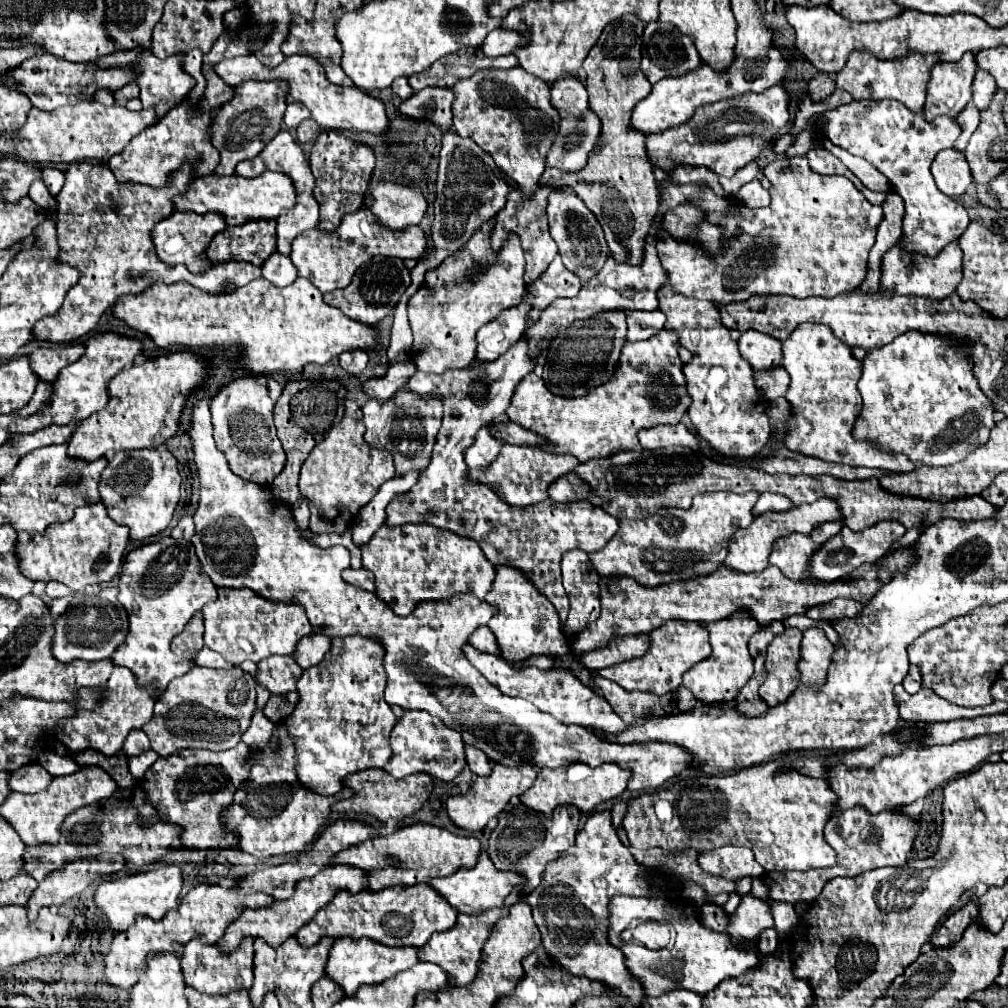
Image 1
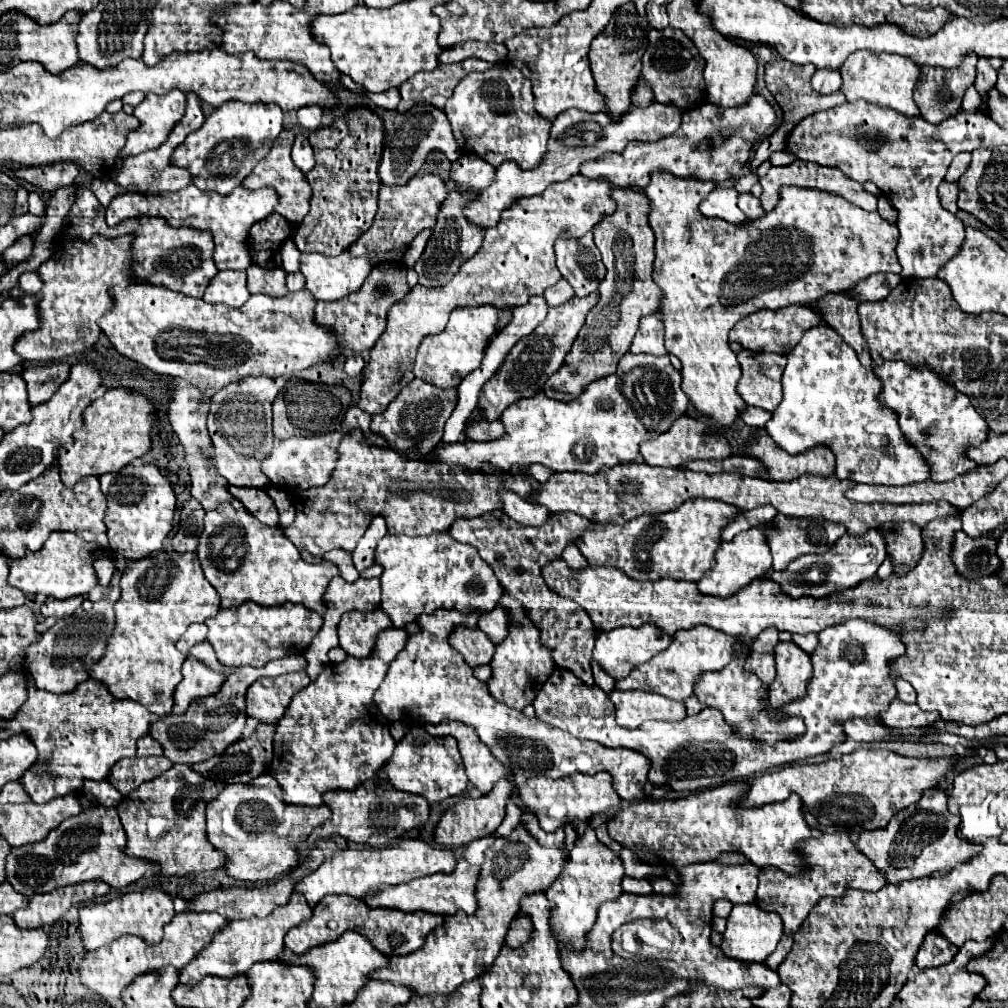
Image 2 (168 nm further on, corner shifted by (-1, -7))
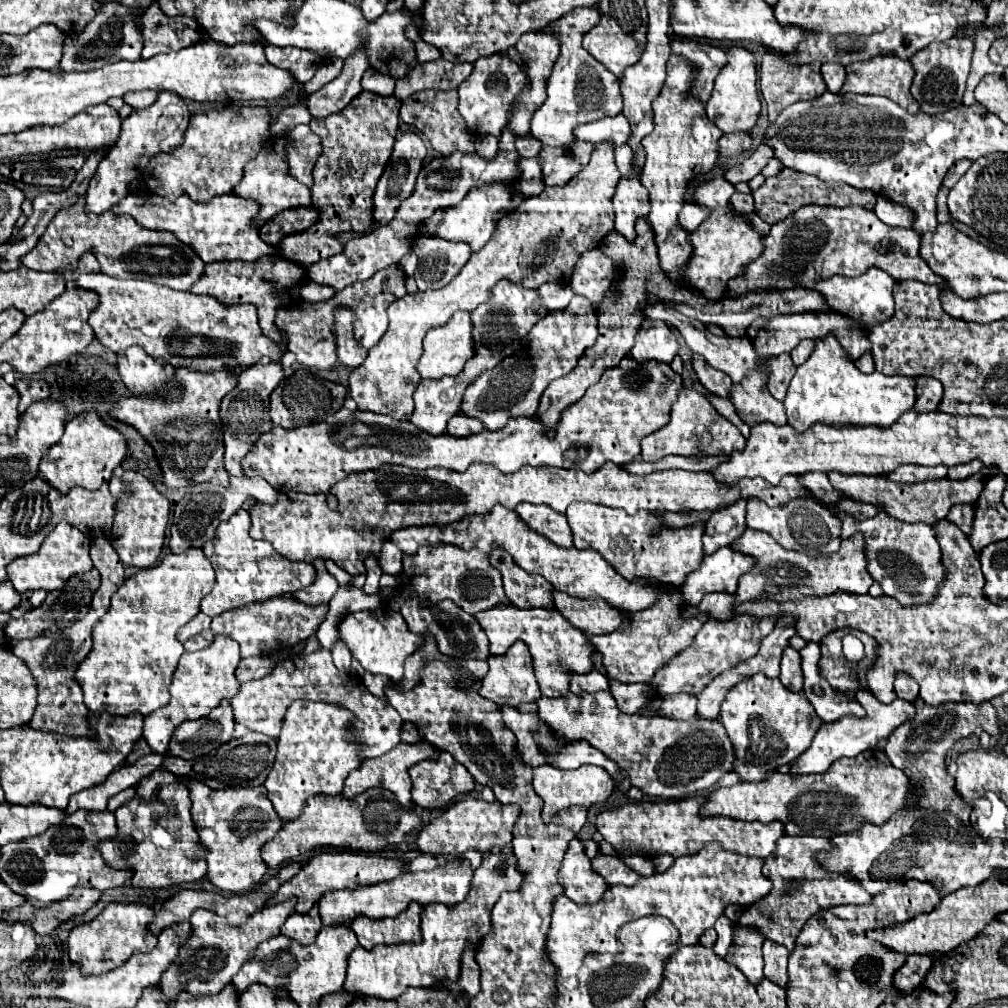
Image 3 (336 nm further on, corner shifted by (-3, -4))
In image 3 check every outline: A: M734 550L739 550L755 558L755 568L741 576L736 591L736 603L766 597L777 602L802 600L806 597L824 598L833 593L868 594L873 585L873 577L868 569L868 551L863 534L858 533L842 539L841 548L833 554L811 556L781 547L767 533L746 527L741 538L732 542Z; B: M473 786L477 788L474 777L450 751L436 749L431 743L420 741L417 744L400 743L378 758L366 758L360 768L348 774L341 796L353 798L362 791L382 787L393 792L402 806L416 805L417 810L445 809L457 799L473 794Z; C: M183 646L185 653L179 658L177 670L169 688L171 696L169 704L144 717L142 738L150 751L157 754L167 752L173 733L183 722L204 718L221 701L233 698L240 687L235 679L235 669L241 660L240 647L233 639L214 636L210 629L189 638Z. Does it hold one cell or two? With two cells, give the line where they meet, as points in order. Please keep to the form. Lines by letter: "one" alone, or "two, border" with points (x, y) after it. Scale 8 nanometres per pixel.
A: one
B: two, border (436, 749), (432, 758), (421, 759), (407, 770), (413, 804)
C: two, border (215, 636), (207, 647), (196, 651), (185, 651)

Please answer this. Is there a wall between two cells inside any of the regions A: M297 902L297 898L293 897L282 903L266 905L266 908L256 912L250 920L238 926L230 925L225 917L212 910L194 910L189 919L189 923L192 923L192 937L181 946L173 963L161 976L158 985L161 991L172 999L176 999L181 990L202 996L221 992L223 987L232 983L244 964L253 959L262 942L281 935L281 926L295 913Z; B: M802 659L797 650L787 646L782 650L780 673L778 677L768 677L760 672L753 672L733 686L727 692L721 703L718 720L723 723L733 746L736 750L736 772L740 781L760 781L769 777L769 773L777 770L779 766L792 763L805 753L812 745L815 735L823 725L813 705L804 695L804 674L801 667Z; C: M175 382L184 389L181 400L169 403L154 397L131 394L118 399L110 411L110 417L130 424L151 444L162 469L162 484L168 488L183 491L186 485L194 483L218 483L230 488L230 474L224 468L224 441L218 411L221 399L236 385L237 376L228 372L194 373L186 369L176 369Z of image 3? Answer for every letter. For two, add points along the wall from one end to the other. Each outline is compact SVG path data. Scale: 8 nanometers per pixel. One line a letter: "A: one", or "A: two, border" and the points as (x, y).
A: one
B: two, border (778, 676), (778, 679), (790, 691), (803, 693)
C: one

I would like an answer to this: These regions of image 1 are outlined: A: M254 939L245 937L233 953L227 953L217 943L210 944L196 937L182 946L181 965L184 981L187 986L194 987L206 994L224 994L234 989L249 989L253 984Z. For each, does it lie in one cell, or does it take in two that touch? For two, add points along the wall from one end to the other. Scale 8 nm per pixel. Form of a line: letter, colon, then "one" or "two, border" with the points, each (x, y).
A: one

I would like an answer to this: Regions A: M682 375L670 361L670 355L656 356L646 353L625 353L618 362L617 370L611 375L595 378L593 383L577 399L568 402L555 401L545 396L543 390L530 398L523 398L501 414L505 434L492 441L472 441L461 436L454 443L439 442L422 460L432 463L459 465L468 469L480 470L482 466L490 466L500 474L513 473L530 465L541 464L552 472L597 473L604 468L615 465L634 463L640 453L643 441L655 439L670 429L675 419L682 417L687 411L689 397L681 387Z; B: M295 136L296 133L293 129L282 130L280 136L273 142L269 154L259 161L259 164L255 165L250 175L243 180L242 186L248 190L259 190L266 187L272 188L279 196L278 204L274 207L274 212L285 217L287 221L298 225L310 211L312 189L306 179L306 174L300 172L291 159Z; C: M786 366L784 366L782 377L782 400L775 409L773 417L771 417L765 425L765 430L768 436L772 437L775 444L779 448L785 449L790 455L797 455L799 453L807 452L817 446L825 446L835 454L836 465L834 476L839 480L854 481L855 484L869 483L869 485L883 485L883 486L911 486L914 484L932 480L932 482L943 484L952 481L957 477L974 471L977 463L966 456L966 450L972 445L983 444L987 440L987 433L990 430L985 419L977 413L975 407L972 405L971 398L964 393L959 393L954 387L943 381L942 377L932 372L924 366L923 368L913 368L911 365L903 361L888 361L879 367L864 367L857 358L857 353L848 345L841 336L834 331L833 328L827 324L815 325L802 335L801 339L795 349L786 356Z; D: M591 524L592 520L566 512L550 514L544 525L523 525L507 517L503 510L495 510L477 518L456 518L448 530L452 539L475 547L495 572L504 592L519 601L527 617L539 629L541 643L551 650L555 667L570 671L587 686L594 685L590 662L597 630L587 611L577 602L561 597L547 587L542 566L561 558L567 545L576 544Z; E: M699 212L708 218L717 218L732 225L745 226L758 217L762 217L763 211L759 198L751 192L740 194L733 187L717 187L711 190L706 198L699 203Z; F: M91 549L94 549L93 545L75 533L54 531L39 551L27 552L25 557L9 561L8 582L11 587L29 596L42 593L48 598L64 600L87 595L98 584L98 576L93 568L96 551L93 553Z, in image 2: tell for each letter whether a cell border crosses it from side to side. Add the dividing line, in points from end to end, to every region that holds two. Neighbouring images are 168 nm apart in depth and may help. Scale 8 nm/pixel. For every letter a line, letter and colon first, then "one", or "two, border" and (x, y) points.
A: one
B: one
C: two, border (873, 367), (881, 384), (877, 398), (895, 414), (903, 436), (927, 462), (930, 479)
D: one
E: two, border (739, 193), (736, 205), (752, 219)
F: one

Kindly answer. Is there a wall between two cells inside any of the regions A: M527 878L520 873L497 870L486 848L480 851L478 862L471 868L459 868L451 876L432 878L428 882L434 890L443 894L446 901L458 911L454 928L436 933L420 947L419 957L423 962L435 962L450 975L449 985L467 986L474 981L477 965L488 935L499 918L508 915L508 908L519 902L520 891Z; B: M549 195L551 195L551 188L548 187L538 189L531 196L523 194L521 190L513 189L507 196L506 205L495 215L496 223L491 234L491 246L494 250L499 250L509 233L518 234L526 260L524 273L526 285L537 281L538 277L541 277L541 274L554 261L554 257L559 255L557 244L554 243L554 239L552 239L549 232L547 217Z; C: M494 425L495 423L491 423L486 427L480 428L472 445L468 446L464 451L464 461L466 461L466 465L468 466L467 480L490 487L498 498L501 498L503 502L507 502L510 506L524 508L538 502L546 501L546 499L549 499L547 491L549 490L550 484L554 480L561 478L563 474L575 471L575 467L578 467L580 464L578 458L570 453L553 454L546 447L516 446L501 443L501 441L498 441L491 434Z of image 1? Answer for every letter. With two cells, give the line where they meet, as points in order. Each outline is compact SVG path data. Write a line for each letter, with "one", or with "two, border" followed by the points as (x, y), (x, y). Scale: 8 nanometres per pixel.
A: two, border (519, 892), (511, 892), (501, 908), (486, 909), (478, 915), (459, 913)
B: one
C: two, border (503, 443), (497, 455), (486, 466), (468, 469)

